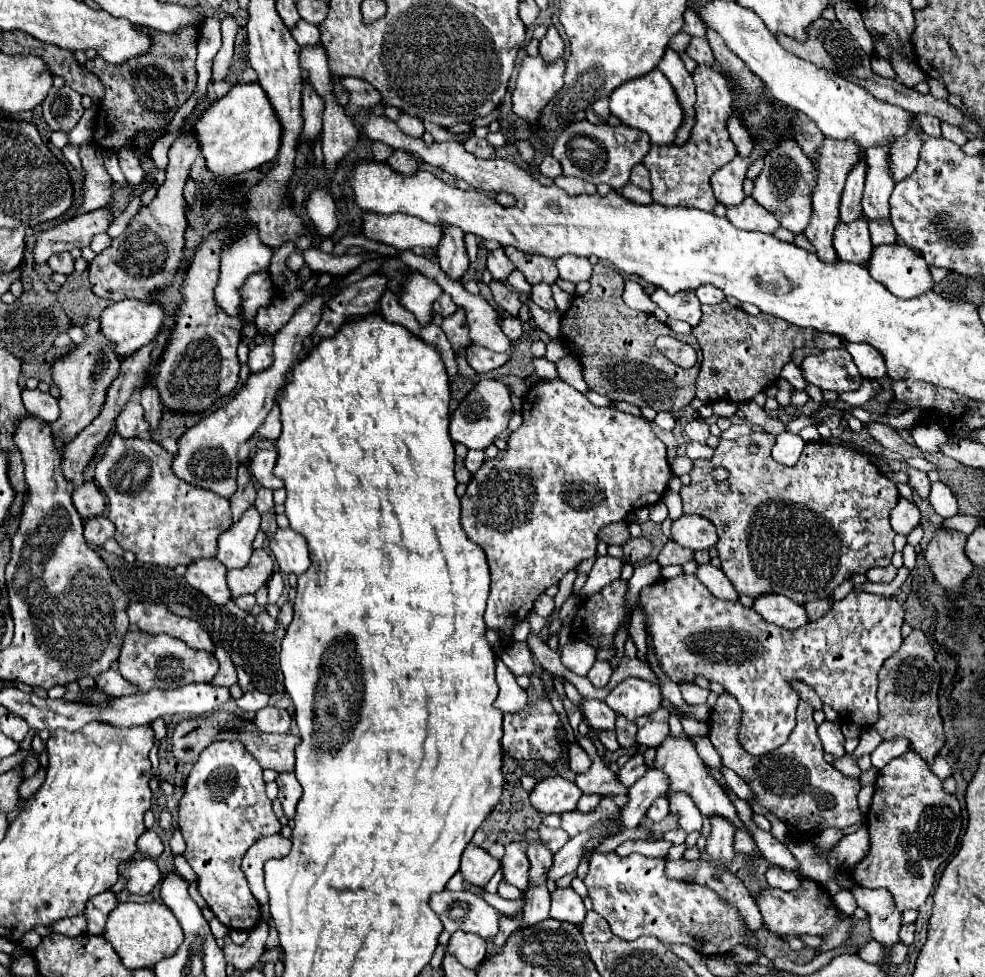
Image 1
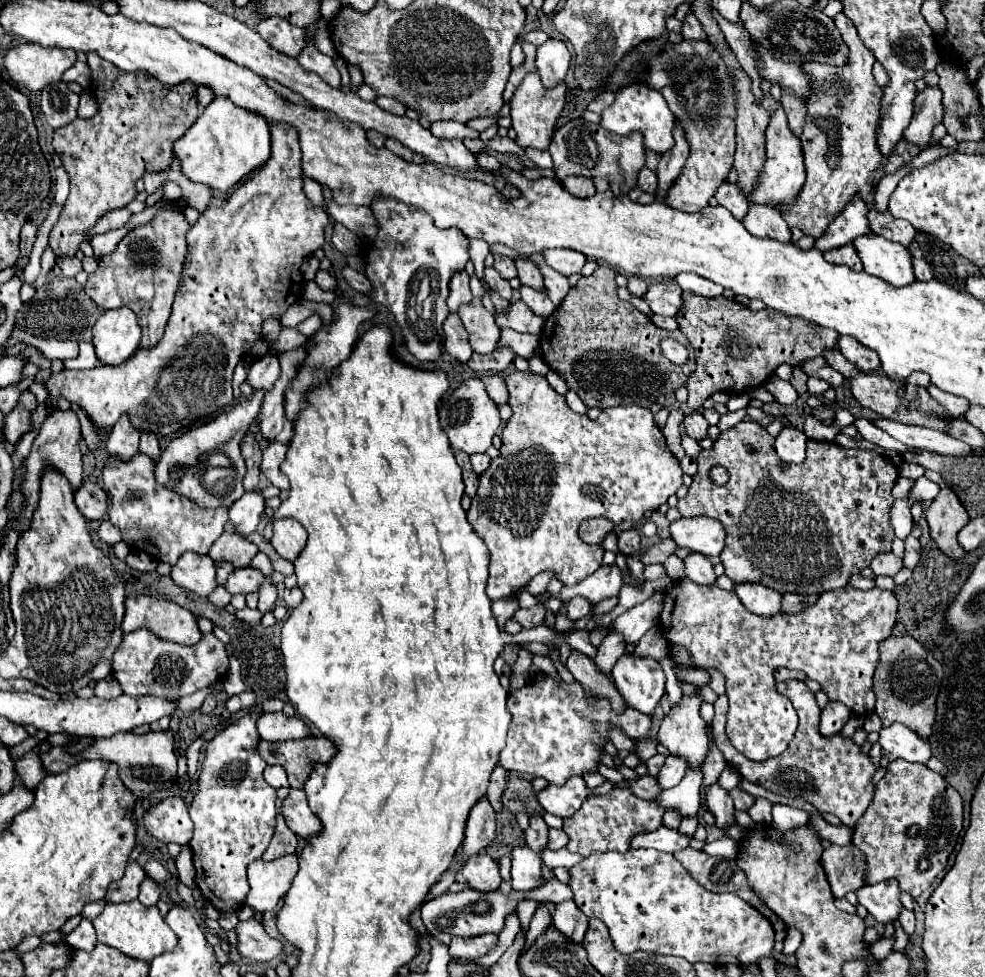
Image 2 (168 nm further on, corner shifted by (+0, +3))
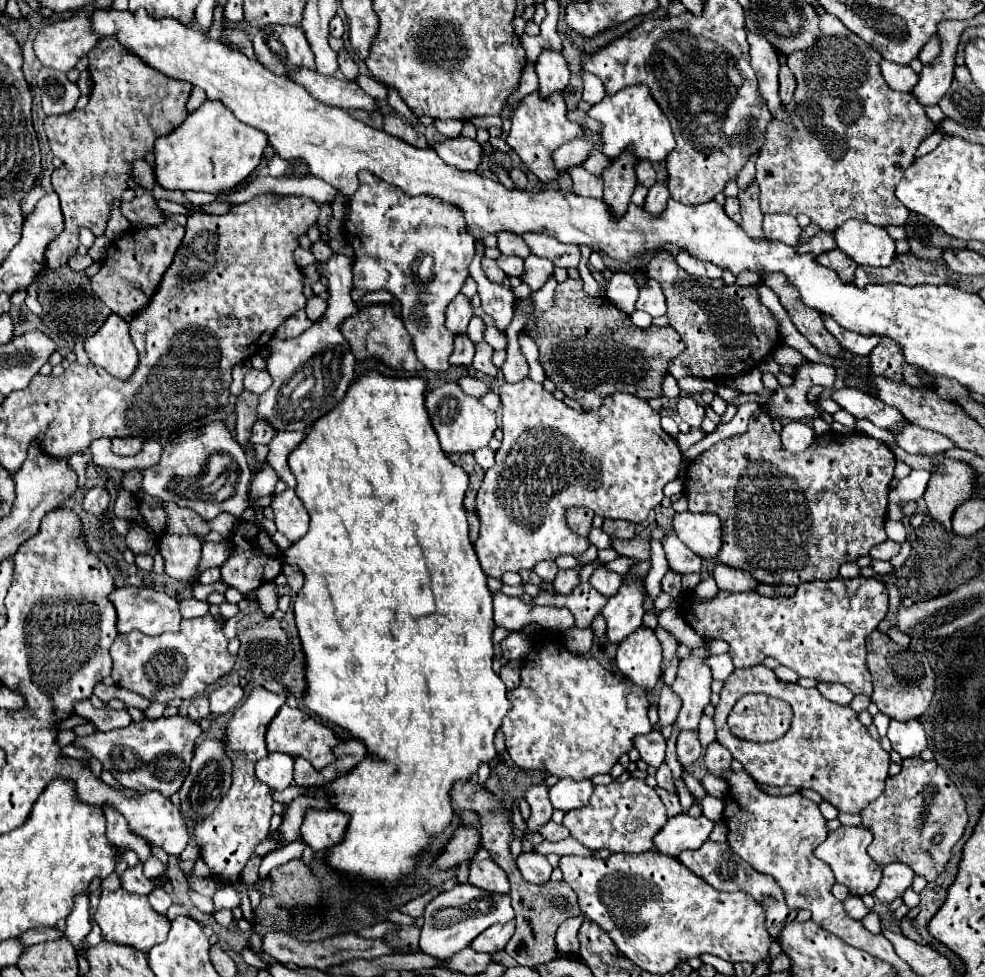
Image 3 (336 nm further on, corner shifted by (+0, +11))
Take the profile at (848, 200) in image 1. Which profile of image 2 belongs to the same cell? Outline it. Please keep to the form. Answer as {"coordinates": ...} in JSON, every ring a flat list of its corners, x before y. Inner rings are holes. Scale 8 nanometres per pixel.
{"coordinates":[[855,193,849,207,845,207,833,219,833,223,827,227,825,235,815,241,815,249,829,251,835,247,843,247,845,243,851,243,853,237,861,237,865,233,871,233,867,213,869,213,869,207,865,205,863,197,859,193]]}

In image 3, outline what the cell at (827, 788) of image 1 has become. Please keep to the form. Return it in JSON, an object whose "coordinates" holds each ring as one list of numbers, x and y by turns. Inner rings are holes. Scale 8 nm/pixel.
{"coordinates":[[765,665,735,669,725,681,721,701,715,707,717,741,721,741,737,761,743,763,745,771,761,785,795,785,799,789,813,789,831,805,837,805,843,813,859,813,885,789,889,753,867,733,867,727,859,723,857,713,849,705,833,705,817,689,805,689,797,683,785,683,775,677],[765,693,787,701,793,707,793,721,789,731,777,741,753,743,733,737,727,727,727,717,733,703,741,695]]}

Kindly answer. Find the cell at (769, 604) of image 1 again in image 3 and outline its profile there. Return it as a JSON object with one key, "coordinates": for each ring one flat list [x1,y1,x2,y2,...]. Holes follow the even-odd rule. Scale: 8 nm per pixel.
{"coordinates":[[717,563,713,569,713,579,721,591,727,593,743,593,743,591,755,591,757,581,751,573,727,567,723,563]]}

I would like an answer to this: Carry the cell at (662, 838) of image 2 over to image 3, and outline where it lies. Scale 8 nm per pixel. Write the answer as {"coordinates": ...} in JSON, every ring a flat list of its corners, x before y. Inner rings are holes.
{"coordinates":[[685,813,671,817,655,835,655,849,671,857,679,857,679,853,687,849,697,851,705,841,709,841,713,825,715,823,703,815,697,819,687,817]]}

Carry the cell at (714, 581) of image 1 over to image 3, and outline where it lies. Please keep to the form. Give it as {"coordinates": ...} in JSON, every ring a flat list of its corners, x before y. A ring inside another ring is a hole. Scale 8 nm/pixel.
{"coordinates":[[669,533,661,539,661,545,665,549,665,555,667,555,667,561,669,561,669,567,675,571,675,573,699,573,701,569,701,557,697,557,687,545,683,545,677,535]]}

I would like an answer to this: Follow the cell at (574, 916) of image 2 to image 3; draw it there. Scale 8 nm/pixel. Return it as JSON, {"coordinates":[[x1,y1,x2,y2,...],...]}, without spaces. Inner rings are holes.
{"coordinates":[[583,915,581,917,571,917,567,921,563,921,557,929,557,949,561,953,571,953,571,955,577,955,579,953,579,939,577,939,577,929,579,925,583,923]]}

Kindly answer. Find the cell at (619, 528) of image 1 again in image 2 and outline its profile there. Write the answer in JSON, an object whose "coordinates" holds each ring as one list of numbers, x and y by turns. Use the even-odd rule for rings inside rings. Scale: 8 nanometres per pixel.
{"coordinates":[[589,519,581,525,581,539,589,543,603,543,603,539,613,531,615,523,609,519]]}

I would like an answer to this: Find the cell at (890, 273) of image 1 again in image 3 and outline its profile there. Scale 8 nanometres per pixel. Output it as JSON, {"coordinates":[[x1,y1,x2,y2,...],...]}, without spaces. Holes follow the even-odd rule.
{"coordinates":[[845,221,833,231,837,249,851,257,857,265,887,267,895,259,895,241,883,227,869,225,867,221]]}

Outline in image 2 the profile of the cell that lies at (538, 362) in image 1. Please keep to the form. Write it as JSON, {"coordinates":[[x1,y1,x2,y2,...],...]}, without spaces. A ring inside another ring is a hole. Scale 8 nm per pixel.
{"coordinates":[[511,329,501,331,501,341,499,347,511,347,519,357,531,359,535,353,535,347,539,347,539,335,529,335,529,333,517,333]]}

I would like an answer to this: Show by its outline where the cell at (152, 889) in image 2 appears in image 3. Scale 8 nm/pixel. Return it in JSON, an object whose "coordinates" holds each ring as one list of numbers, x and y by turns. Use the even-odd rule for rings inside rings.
{"coordinates":[[157,889,157,891,153,891,153,893,149,895,149,901,151,901,151,907,153,907,157,913,161,913,161,915,165,915,167,909,171,907,171,903,173,903,165,889]]}

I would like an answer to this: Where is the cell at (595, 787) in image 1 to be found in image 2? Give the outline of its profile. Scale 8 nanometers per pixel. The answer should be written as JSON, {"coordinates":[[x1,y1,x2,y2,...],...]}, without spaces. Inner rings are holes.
{"coordinates":[[641,775,637,779,625,779,617,783,617,787,629,787,637,797,643,797,643,799,655,799,661,793,661,787,655,783,655,777,651,775]]}

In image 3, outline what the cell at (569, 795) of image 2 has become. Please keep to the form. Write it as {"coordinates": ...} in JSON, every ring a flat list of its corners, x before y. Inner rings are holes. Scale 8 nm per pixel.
{"coordinates":[[561,779,557,785,549,789,549,799,555,809,559,811,571,811,585,807,589,797,593,793,593,783,587,781,573,781,573,779]]}

